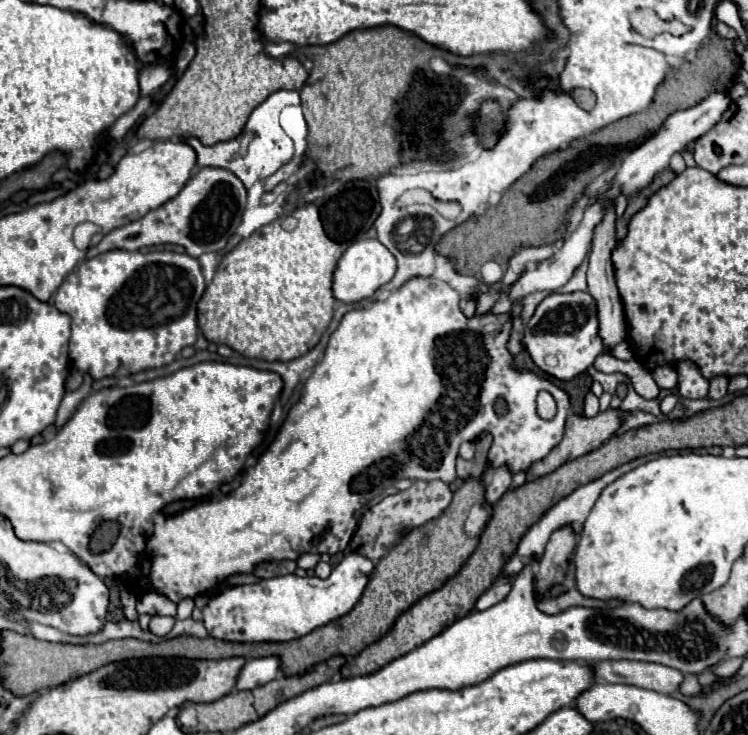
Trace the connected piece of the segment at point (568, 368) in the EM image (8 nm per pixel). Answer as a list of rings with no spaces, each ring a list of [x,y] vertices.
[[[586,291],[576,293],[552,293],[548,295],[536,309],[534,317],[528,321],[528,329],[524,335],[524,345],[532,357],[532,361],[554,375],[560,381],[570,381],[578,373],[586,371],[594,359],[602,353],[610,353],[616,359],[632,359],[632,349],[628,343],[616,345],[616,349],[604,349],[604,341],[598,335],[598,317],[596,317],[596,301]]]

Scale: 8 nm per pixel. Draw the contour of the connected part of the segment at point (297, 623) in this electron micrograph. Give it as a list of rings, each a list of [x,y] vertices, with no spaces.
[[[348,553],[330,573],[328,579],[282,575],[262,579],[252,585],[228,587],[222,593],[210,597],[204,613],[204,625],[208,633],[224,641],[292,641],[316,627],[322,627],[334,619],[344,617],[360,599],[368,579],[374,571],[374,563],[358,553]]]

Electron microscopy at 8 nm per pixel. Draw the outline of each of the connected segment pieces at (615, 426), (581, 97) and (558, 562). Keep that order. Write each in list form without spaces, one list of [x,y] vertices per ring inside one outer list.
[[[612,407],[606,409],[606,411],[600,411],[596,417],[584,417],[584,415],[576,415],[576,413],[568,415],[564,439],[562,439],[544,459],[536,461],[536,463],[528,469],[526,481],[534,481],[534,479],[538,479],[538,477],[542,477],[542,475],[546,475],[546,473],[552,473],[552,471],[558,469],[560,465],[564,465],[566,461],[572,461],[572,459],[576,459],[576,457],[580,457],[580,455],[586,455],[586,453],[590,453],[592,449],[600,447],[604,441],[608,441],[608,439],[622,427],[626,415],[628,415],[626,411],[622,411],[622,409],[612,409]]]
[[[576,89],[576,91],[572,91],[570,95],[572,95],[572,99],[574,99],[574,101],[576,101],[580,107],[586,107],[586,109],[594,107],[594,103],[596,103],[596,97],[594,97],[594,93],[592,93],[592,91]]]
[[[564,527],[552,533],[546,545],[544,557],[538,563],[538,571],[536,571],[538,593],[546,593],[552,585],[562,583],[562,579],[568,575],[570,561],[576,549],[576,541],[578,539],[570,527]]]

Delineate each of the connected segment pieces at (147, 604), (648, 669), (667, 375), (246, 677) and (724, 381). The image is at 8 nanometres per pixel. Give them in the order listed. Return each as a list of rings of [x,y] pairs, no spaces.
[[[148,591],[144,595],[138,595],[136,599],[136,611],[138,615],[176,615],[176,603],[164,597],[162,593]]]
[[[598,661],[594,663],[594,673],[608,683],[636,685],[666,695],[678,691],[684,679],[678,669],[644,661]]]
[[[660,365],[652,369],[652,377],[662,389],[674,389],[678,385],[678,373],[672,365]]]
[[[256,657],[250,659],[244,669],[238,675],[236,689],[254,689],[260,685],[266,685],[268,681],[274,681],[282,673],[282,661],[280,657]]]
[[[718,375],[718,377],[714,377],[712,381],[710,381],[710,397],[712,399],[722,399],[724,395],[726,395],[726,391],[728,391],[728,383],[730,383],[730,377],[726,377],[726,375]]]

